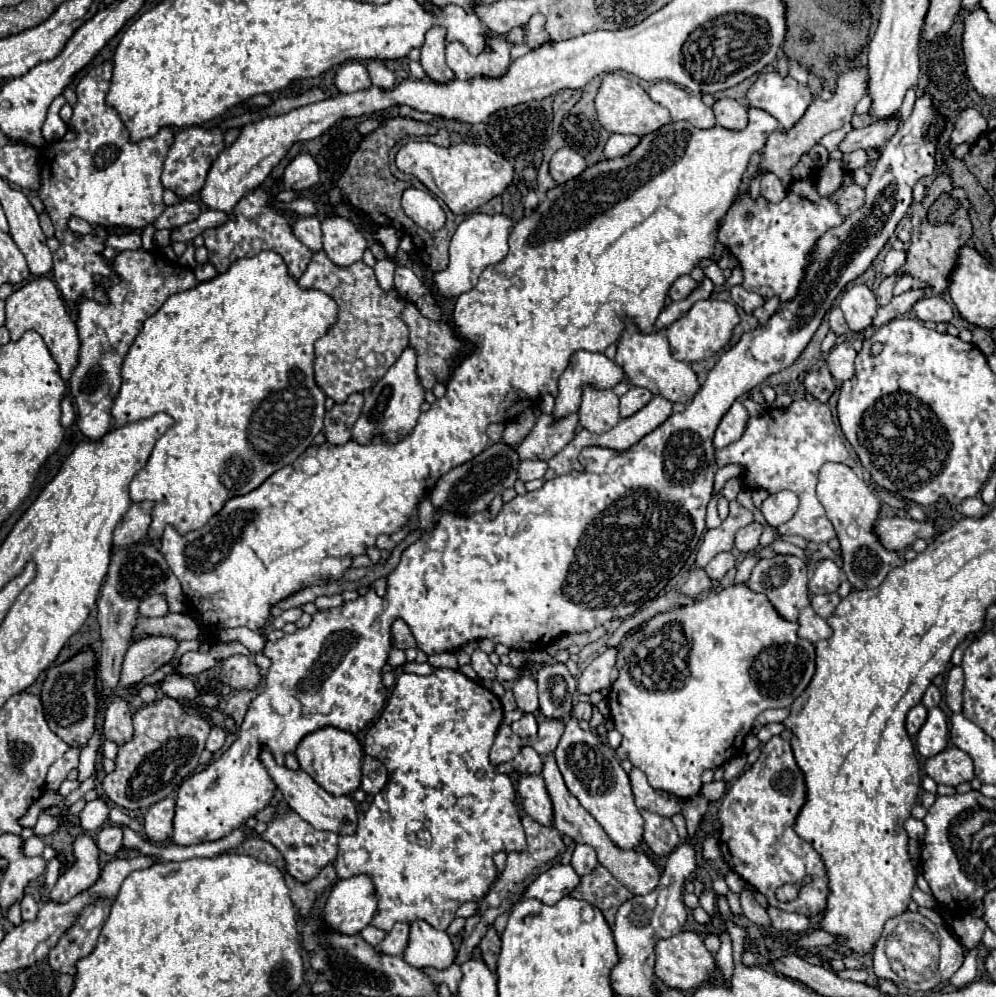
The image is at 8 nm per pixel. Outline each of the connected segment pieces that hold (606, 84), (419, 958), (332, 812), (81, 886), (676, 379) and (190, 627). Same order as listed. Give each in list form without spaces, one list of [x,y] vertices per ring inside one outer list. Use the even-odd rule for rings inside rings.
[[[609,72],[603,76],[597,98],[595,98],[595,106],[597,106],[597,116],[601,120],[601,126],[607,132],[645,136],[671,122],[669,110],[653,102],[637,82],[625,78],[621,72]]]
[[[411,922],[411,934],[409,934],[409,944],[403,954],[403,960],[415,968],[435,968],[435,970],[447,970],[453,960],[455,960],[455,950],[449,940],[449,936],[441,930],[431,928],[427,922]]]
[[[261,746],[259,752],[261,764],[267,768],[271,780],[283,794],[283,800],[291,810],[295,810],[305,822],[309,822],[317,830],[329,830],[335,834],[353,834],[357,830],[357,806],[351,796],[333,796],[325,792],[307,772],[303,770],[289,770],[287,766],[279,766],[269,748]]]
[[[87,832],[75,838],[73,856],[75,856],[73,866],[59,876],[57,884],[51,890],[51,898],[55,902],[71,900],[79,892],[85,892],[85,888],[91,888],[101,876],[97,844]]]
[[[625,318],[623,324],[625,324],[625,328],[623,328],[623,334],[621,334],[619,344],[617,344],[615,364],[623,368],[629,384],[647,388],[651,394],[661,394],[673,402],[691,400],[695,396],[695,392],[699,390],[697,374],[689,368],[689,364],[679,362],[671,356],[671,348],[669,348],[665,334],[659,330],[655,330],[651,334],[643,334],[637,328],[637,324],[629,318]]]
[[[187,612],[181,614],[167,614],[161,618],[137,618],[135,628],[135,640],[143,636],[173,636],[177,640],[193,640],[201,636],[201,624],[197,618],[193,618]]]

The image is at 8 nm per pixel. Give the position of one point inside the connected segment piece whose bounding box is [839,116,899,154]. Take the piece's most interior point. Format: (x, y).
(875, 135)

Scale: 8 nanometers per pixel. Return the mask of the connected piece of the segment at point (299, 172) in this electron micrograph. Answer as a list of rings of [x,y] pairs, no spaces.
[[[299,154],[283,174],[285,188],[301,192],[319,182],[319,166],[311,154]]]

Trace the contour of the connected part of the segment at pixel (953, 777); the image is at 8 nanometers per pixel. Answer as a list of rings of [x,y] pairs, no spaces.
[[[951,746],[951,748],[939,752],[937,756],[927,758],[925,772],[937,784],[957,786],[961,782],[973,780],[973,760],[967,752]]]

